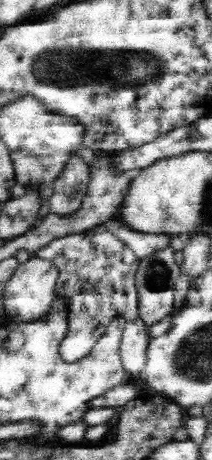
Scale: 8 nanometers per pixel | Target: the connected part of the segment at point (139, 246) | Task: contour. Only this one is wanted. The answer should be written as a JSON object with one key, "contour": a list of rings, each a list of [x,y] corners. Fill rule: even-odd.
{"contour":[[[110,217],[105,223],[110,226],[111,233],[134,251],[138,261],[146,259],[151,253],[169,246],[169,235],[153,235],[135,231],[121,217]]]}

